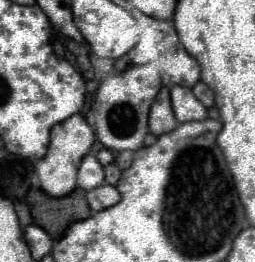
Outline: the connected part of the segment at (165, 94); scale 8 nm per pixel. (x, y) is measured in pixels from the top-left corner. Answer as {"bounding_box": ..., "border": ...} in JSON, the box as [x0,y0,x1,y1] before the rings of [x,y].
{"bounding_box":[148,88,176,136],"border":[[[162,88],[160,94],[156,96],[154,104],[152,104],[148,128],[150,128],[150,134],[154,134],[154,136],[162,136],[162,134],[176,128],[176,118],[174,118],[174,112],[172,112],[168,88]]]}

